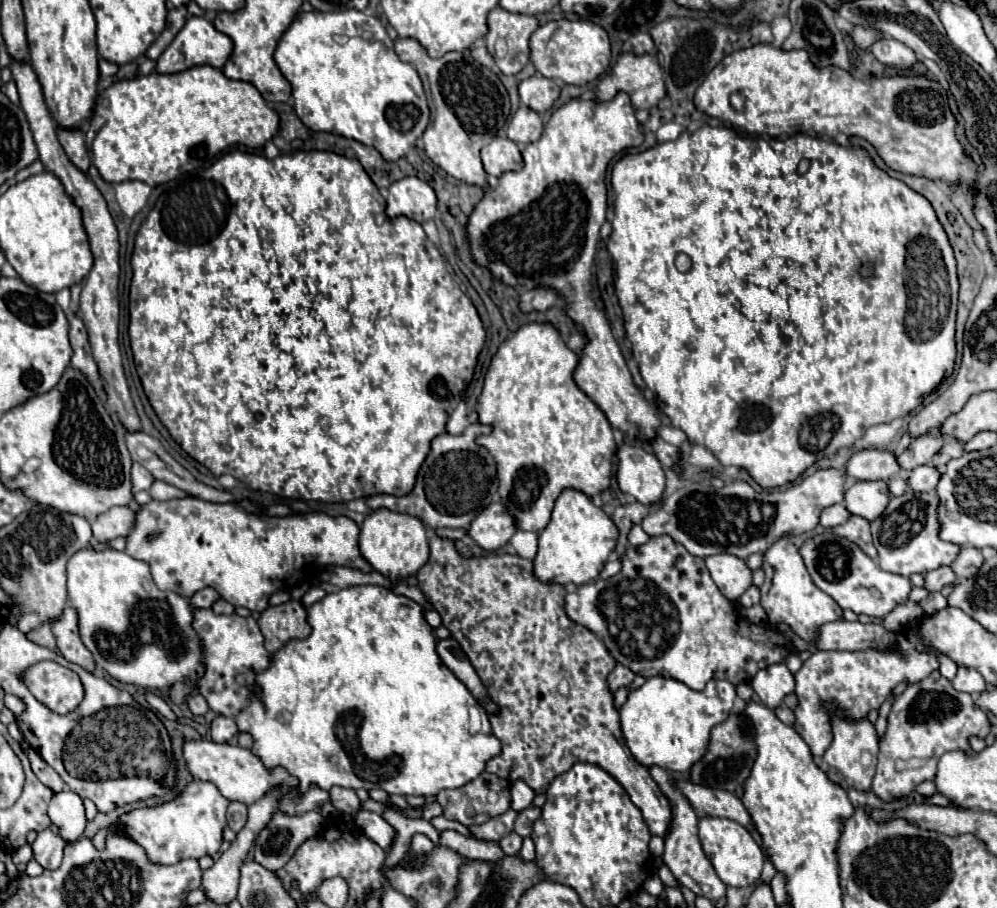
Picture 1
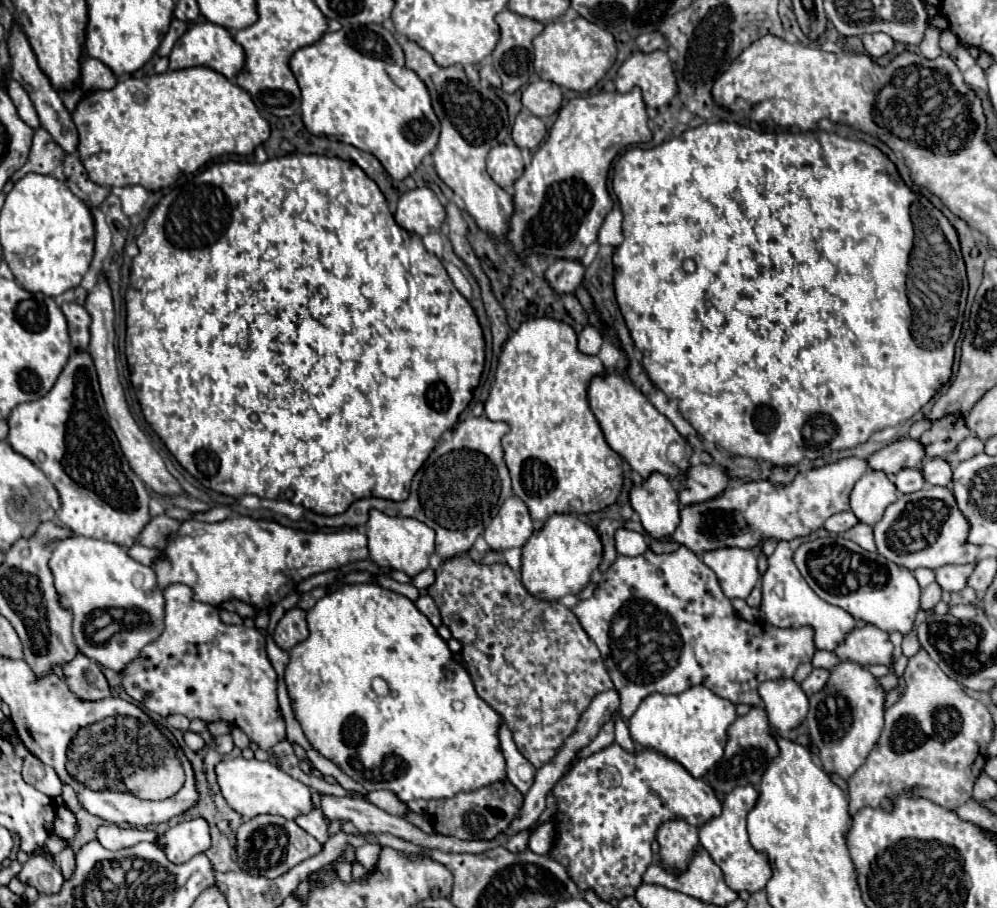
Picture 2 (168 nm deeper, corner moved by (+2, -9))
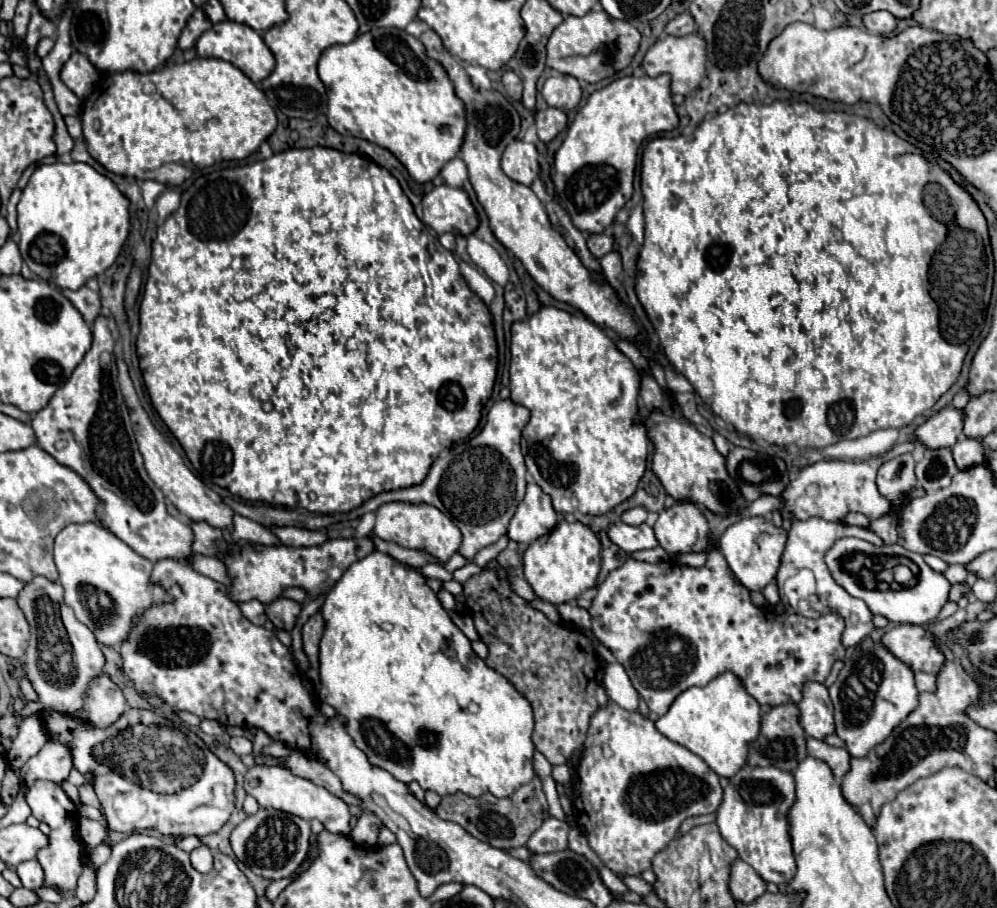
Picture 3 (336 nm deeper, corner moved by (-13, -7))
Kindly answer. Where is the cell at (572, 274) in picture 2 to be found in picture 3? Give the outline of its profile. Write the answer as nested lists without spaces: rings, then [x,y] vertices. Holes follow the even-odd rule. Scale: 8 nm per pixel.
[[[600,233],[600,235],[590,235],[588,237],[588,249],[592,251],[592,255],[596,259],[602,259],[606,253],[610,253],[612,249],[612,237],[606,235],[606,233]]]

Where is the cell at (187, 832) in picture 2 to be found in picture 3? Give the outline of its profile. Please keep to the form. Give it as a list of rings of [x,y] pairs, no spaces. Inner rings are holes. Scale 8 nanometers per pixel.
[[[204,845],[196,847],[192,853],[190,853],[190,859],[192,859],[192,865],[200,871],[200,873],[208,873],[212,869],[212,851]]]

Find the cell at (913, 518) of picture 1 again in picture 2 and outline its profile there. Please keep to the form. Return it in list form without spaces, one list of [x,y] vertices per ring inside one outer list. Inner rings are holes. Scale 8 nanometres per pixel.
[[[929,485],[917,493],[901,495],[893,505],[889,505],[875,525],[877,551],[909,571],[917,567],[939,569],[943,565],[963,565],[973,563],[979,557],[979,545],[967,543],[969,521],[961,517],[957,501],[953,501],[953,491],[949,487]]]

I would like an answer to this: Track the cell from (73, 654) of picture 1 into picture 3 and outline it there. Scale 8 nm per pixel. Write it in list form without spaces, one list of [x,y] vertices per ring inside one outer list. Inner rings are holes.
[[[104,673],[94,677],[86,689],[88,721],[96,727],[108,727],[126,711],[126,699],[122,689]]]

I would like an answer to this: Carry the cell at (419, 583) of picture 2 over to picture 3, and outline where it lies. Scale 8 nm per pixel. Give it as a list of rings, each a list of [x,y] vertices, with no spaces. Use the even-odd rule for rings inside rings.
[[[470,563],[470,565],[464,565],[464,567],[458,567],[452,575],[454,575],[454,581],[458,581],[458,583],[464,583],[466,579],[470,579],[472,575],[476,575],[476,573],[480,573],[480,567],[476,565],[476,563]]]

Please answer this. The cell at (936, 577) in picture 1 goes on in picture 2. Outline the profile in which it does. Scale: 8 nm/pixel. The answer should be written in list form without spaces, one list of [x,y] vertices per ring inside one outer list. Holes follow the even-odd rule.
[[[969,563],[969,565],[945,565],[941,569],[935,571],[937,575],[937,583],[941,585],[943,591],[961,591],[963,587],[967,587],[967,579],[969,579],[969,573],[973,573],[973,567],[975,563]]]

